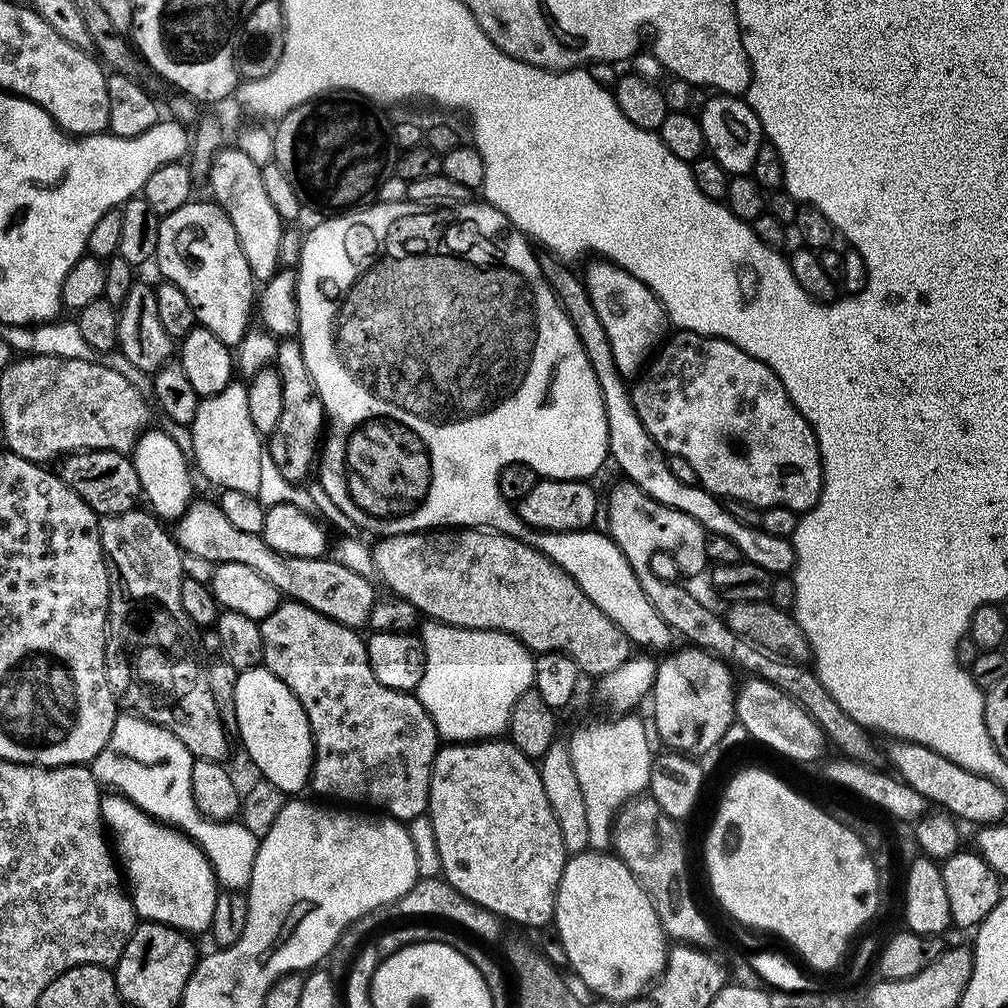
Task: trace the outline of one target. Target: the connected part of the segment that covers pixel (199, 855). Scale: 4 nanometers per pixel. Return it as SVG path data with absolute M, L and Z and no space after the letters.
M132 810L128 816L129 824L120 828L116 836L121 840L119 859L124 859L123 867L126 876L132 879L130 884L130 895L137 917L148 922L166 924L170 928L183 930L185 933L192 932L207 933L212 927L214 918L214 902L218 895L218 881L216 872L212 869L212 863L206 858L206 854L193 841L189 840L183 833L155 821L150 816L144 815L139 810Z

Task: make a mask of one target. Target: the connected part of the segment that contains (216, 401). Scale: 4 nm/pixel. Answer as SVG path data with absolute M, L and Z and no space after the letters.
M238 380L232 381L231 384L228 384L228 386L220 391L216 395L208 396L208 397L203 397L200 401L200 404L198 406L198 412L195 414L194 422L192 425L190 425L190 434L191 434L191 457L193 460L193 463L196 464L199 468L199 470L202 472L203 476L210 482L218 485L219 489L232 489L232 490L240 490L242 493L250 493L252 495L257 495L259 493L259 488L262 484L262 478L264 476L264 464L266 468L266 462L264 459L264 442L261 436L261 433L256 431L254 429L254 424L250 419L250 406L249 406L249 394L247 390L247 385L245 383L241 384L239 383Z

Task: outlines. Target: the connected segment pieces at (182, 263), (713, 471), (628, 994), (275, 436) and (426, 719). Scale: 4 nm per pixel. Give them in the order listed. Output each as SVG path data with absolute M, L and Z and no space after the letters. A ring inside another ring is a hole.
M189 202L174 214L163 217L158 230L158 250L154 264L160 267L160 272L167 283L178 286L182 294L186 294L186 302L194 306L196 323L199 327L210 330L214 338L229 346L237 346L250 329L248 319L254 316L254 281L250 274L250 266L246 266L246 254L242 254L242 246L238 246L238 234L234 234L234 225L230 218L221 210L219 204L196 204Z
M683 330L677 331L675 334L667 337L666 343L655 353L654 359L645 367L642 375L630 388L634 410L638 414L638 418L642 418L642 426L646 426L650 438L654 438L654 442L668 456L677 455L686 458L686 461L690 462L690 466L693 467L699 487L705 488L712 496L723 498L725 501L741 500L744 504L753 504L757 510L789 508L798 514L810 511L820 500L820 490L824 486L824 465L820 462L820 447L810 422L806 422L806 418L794 406L794 402L790 398L790 394L786 394L786 386L782 386L778 374L774 374L774 370L770 370L770 366L766 366L766 362L746 354L746 350L734 346L734 342L729 340Z
M576 854L565 863L556 891L554 927L560 935L560 945L566 950L567 967L580 975L582 982L601 1000L637 999L653 983L654 973L666 963L666 937L660 916L634 873L615 854Z
M281 339L276 360L282 378L282 418L278 418L275 432L267 437L266 452L269 457L272 455L271 467L273 464L280 471L282 479L304 480L317 463L318 449L326 432L324 407L310 378L310 370L306 370L306 358L302 358L299 339Z
M280 602L280 603L277 603L277 605L276 605L276 608L275 608L275 610L273 610L273 612L271 612L271 614L269 614L269 616L267 616L267 617L266 617L266 618L265 618L265 620L261 620L261 621L260 621L260 629L261 629L261 630L262 630L262 642L263 642L263 643L264 643L264 659L263 659L263 661L262 661L262 664L263 664L263 667L266 667L266 668L268 668L268 669L269 669L269 670L271 670L271 671L272 671L272 672L273 672L273 674L275 674L275 676L277 676L277 678L279 678L279 680L281 680L281 681L282 681L282 682L286 682L286 686L287 686L287 687L288 687L288 688L289 688L289 689L290 689L290 690L291 690L291 691L292 691L292 693L293 693L293 694L294 694L294 695L295 695L295 696L296 696L296 697L297 697L297 698L298 698L298 702L299 702L299 703L300 703L300 705L302 705L302 707L303 707L303 708L304 708L304 709L305 709L305 710L306 710L306 714L307 714L307 715L308 715L308 721L309 721L309 722L310 722L310 726L311 726L311 727L312 727L312 742L313 742L313 745L314 745L314 759L313 759L313 762L312 762L312 778L311 778L311 781L310 781L310 788L311 788L311 791L313 791L313 790L314 790L314 791L316 791L316 792L317 792L317 794L318 794L318 795L320 795L320 796L333 796L333 798L334 798L334 799L336 799L336 800L360 800L360 799L362 799L362 798L364 798L364 797L366 797L366 796L367 796L367 794L368 794L368 796L369 796L369 798L370 798L370 799L371 799L371 800L372 800L372 801L374 801L374 802L378 802L378 803L379 803L379 804L380 804L380 805L382 805L382 806L384 806L384 807L386 807L386 808L387 808L387 810L388 810L388 812L387 812L387 815L388 815L388 816L389 816L389 817L391 817L391 819L394 819L394 820L398 820L398 821L401 821L401 822L411 822L411 821L413 821L413 820L415 820L415 819L417 819L417 818L420 818L420 817L423 817L423 816L424 816L424 815L425 815L425 813L427 813L427 810L428 810L428 795L429 795L429 794L430 794L430 779L428 779L428 778L424 778L424 779L422 779L422 780L421 780L421 784L420 784L420 788L414 788L414 789L412 789L412 790L411 790L411 792L408 792L408 791L406 791L406 790L402 790L402 789L400 789L400 786L402 786L402 785L404 785L404 784L405 784L405 782L406 782L406 779L408 779L408 778L409 778L409 776L410 776L410 774L409 774L409 772L408 772L408 771L410 771L410 772L412 772L412 771L414 771L414 770L422 770L422 769L424 769L424 771L425 771L425 770L426 770L426 769L427 769L427 768L428 768L428 767L429 767L429 766L430 766L430 765L431 765L431 763L432 763L432 759L433 759L433 757L434 757L434 756L435 756L435 753L436 753L436 745L435 745L435 746L434 746L434 742L436 742L436 743L437 743L437 740L438 740L438 737L437 737L437 735L436 735L436 727L435 727L435 726L434 726L434 722L433 722L433 721L432 721L432 720L431 720L431 718L430 718L430 717L429 717L429 716L428 716L428 712L427 712L427 710L426 710L426 709L424 709L424 707L423 707L423 706L421 706L421 704L420 704L420 698L419 698L419 695L416 695L416 694L413 694L413 693L410 693L410 692L398 692L398 691L396 691L396 690L390 690L390 689L389 689L389 688L387 688L387 687L386 687L386 686L382 686L382 682L378 682L378 681L377 681L377 680L376 680L376 679L375 679L375 678L374 678L374 670L370 670L370 666L369 666L369 665L368 665L368 645L367 645L367 643L366 643L366 640L365 640L365 637L364 637L364 636L363 636L363 635L362 635L362 636L361 636L361 637L360 637L360 635L361 635L361 633L360 633L360 632L359 632L359 631L356 631L356 630L353 630L353 629L350 629L350 628L343 628L343 626L342 626L342 625L340 625L340 624L339 624L339 623L338 623L338 622L334 622L334 621L333 621L333 620L331 620L331 619L330 619L330 618L326 618L326 617L325 617L325 616L323 616L323 615L322 615L322 613L320 613L320 612L315 612L315 611L314 611L314 610L310 610L310 609L309 609L309 608L308 608L308 607L306 607L306 605L305 605L305 604L298 604L298 603L295 603L295 602ZM390 766L392 766L392 767L394 767L394 768L402 768L402 767L404 767L404 768L406 768L406 769L407 769L407 770L408 770L408 771L406 771L406 770L400 770L400 771L398 771L398 772L397 772L397 773L396 773L396 774L384 774L384 775L382 775L382 776L377 776L377 774L378 774L378 772L377 772L377 771L378 771L378 770L384 770L384 769L386 769L386 768L388 768L388 767L390 767Z

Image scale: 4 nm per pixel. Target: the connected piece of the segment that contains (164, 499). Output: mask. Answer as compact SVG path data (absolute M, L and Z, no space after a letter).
M155 430L142 433L130 455L134 470L138 470L138 482L146 504L148 500L147 507L161 521L178 521L194 499L192 476L188 473L189 457L180 449L178 442L174 442L171 434L167 431L155 432Z

